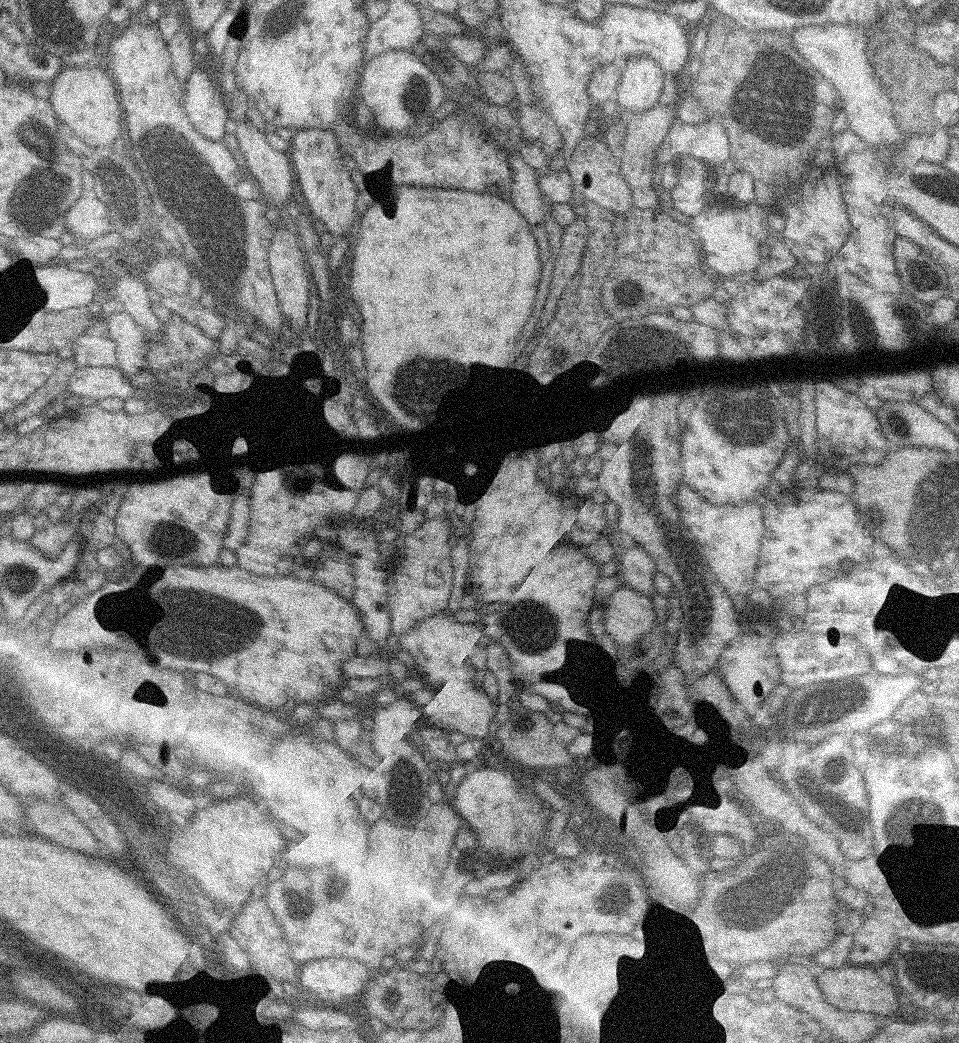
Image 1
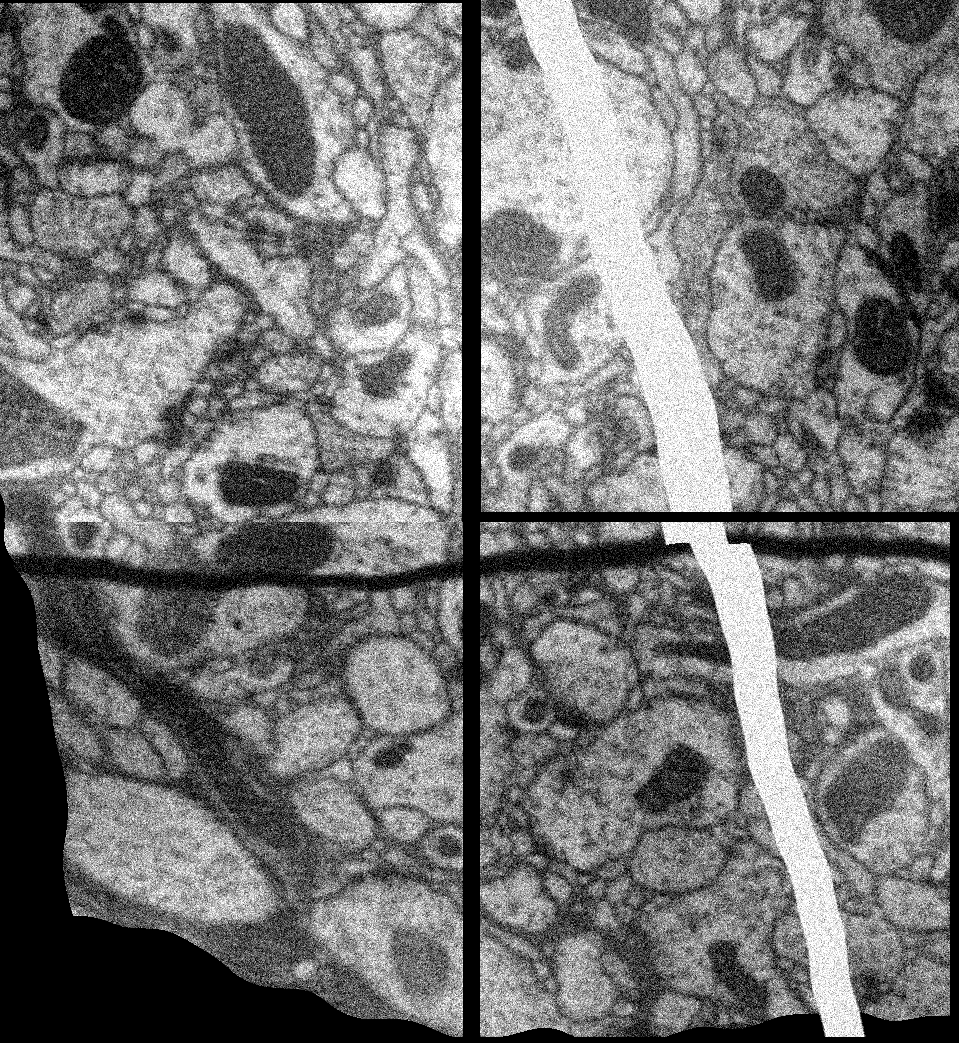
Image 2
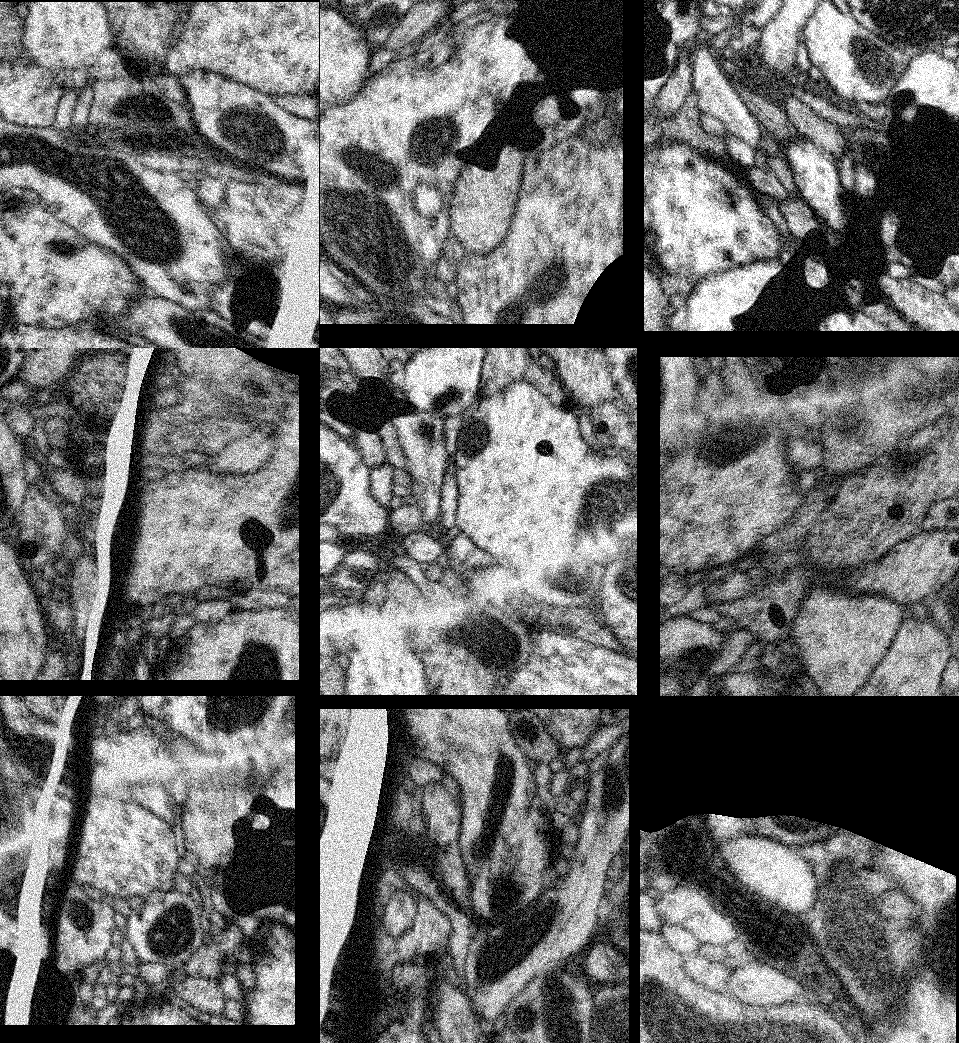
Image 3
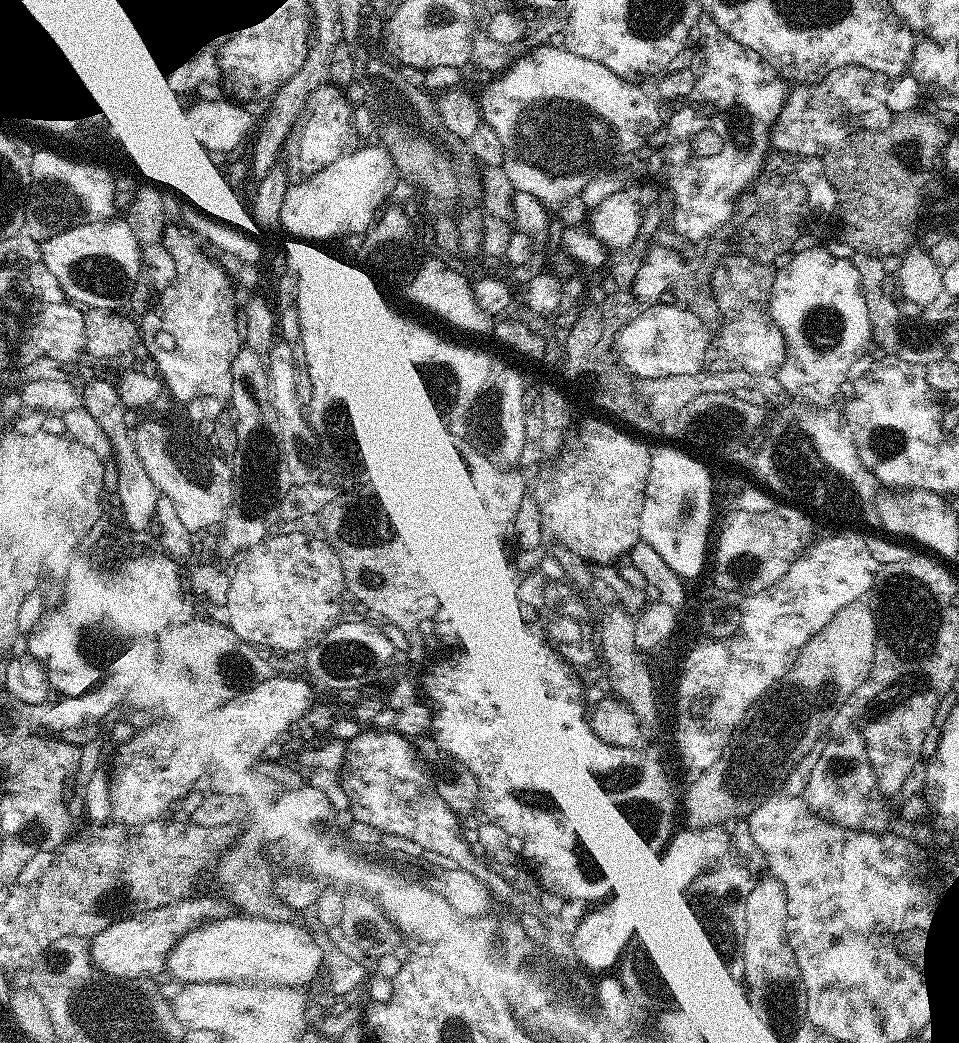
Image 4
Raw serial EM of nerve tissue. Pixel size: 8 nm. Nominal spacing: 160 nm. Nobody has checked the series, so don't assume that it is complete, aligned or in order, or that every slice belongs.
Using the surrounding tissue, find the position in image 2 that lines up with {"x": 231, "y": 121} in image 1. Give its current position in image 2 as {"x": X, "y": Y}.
{"x": 306, "y": 9}

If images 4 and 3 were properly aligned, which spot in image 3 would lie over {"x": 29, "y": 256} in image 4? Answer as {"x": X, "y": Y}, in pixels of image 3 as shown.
{"x": 956, "y": 72}

